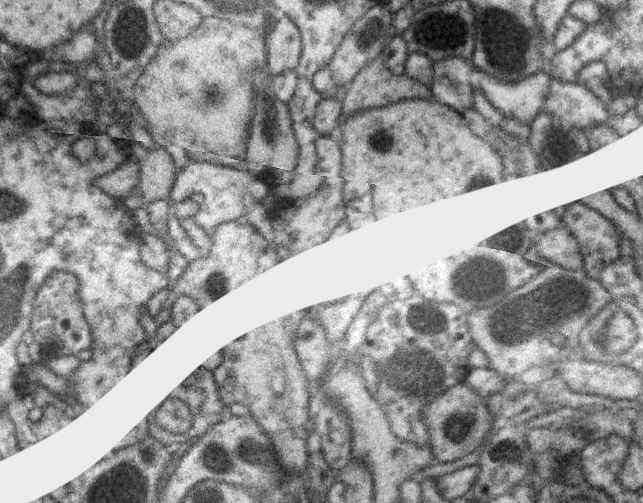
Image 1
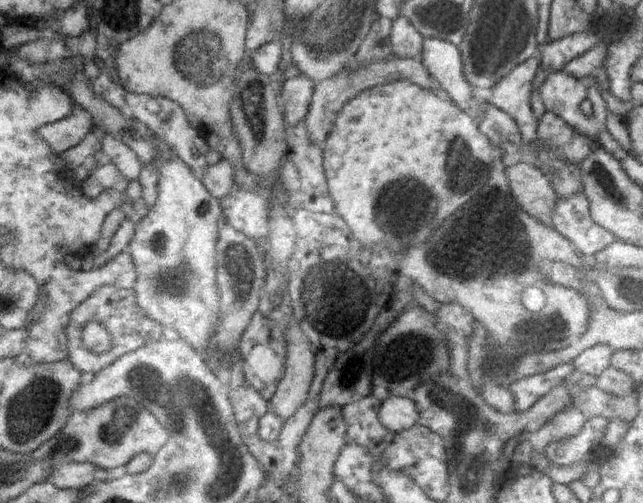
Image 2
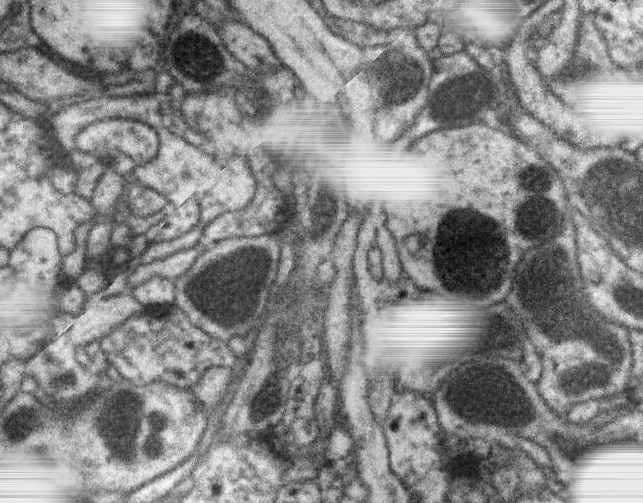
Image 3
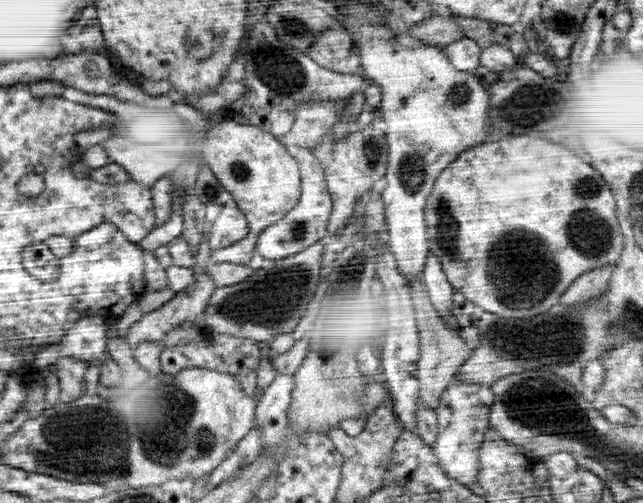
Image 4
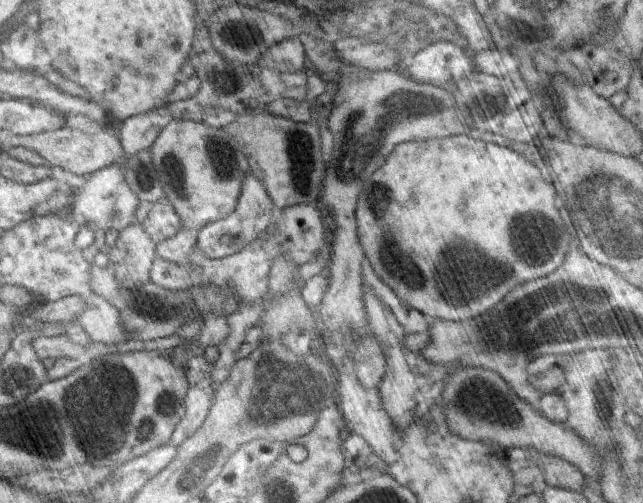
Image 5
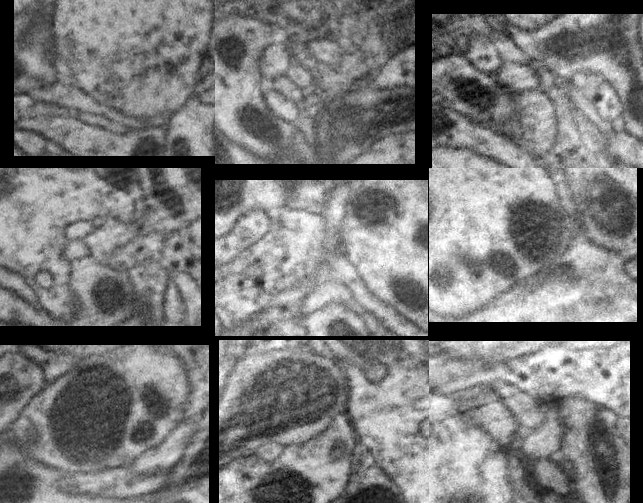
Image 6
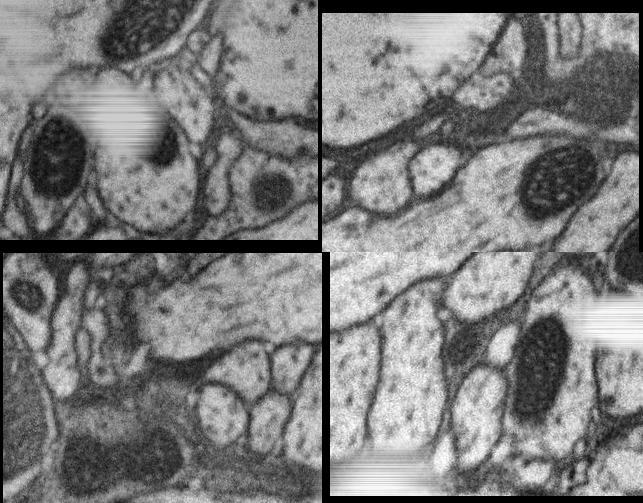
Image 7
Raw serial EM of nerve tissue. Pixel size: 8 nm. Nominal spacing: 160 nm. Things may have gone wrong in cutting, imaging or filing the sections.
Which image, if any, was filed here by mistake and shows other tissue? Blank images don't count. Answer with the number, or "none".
7

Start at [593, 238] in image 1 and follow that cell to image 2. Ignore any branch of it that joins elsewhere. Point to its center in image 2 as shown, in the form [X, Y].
[571, 217]

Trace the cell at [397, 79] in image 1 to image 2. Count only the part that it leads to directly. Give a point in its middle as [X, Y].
[330, 95]

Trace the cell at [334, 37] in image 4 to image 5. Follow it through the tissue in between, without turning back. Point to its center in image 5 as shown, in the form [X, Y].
[289, 56]

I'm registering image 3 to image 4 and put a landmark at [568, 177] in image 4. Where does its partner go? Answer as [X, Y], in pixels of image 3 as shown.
[518, 167]

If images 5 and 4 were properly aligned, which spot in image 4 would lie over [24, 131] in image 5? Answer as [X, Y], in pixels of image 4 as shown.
[83, 134]

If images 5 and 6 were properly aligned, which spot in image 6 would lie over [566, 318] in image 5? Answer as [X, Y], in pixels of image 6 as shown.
[560, 304]

